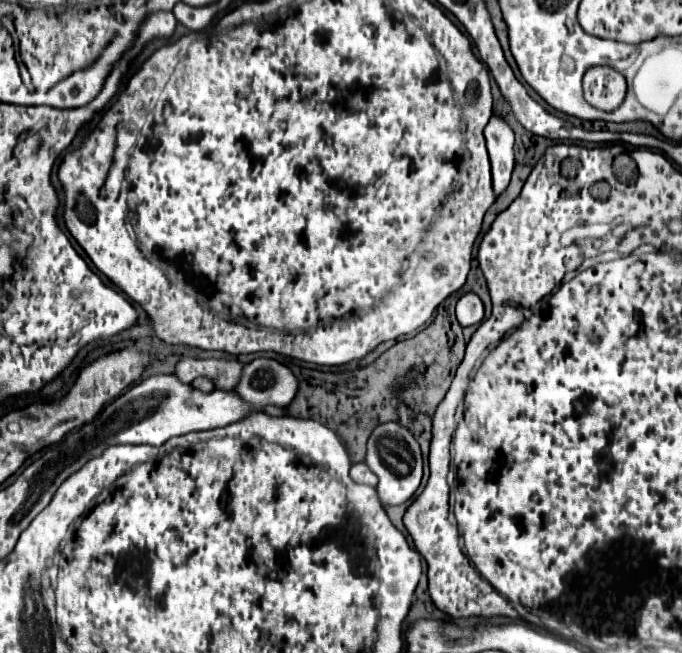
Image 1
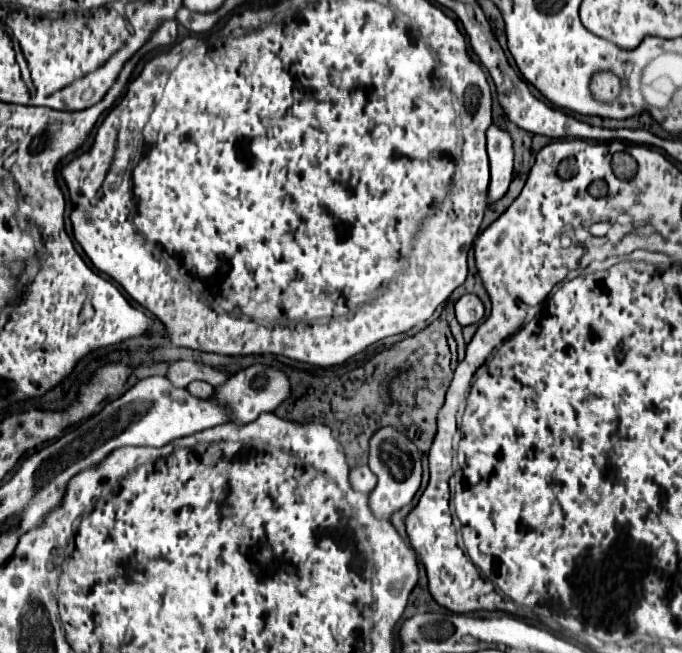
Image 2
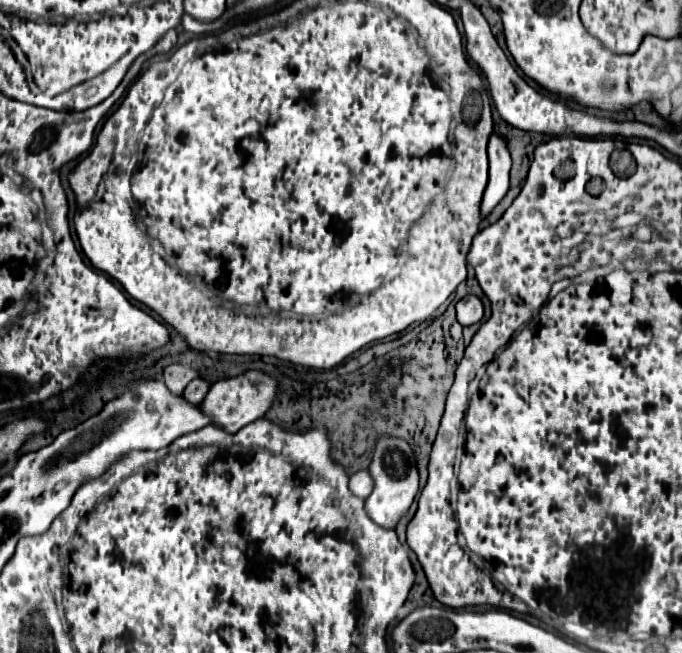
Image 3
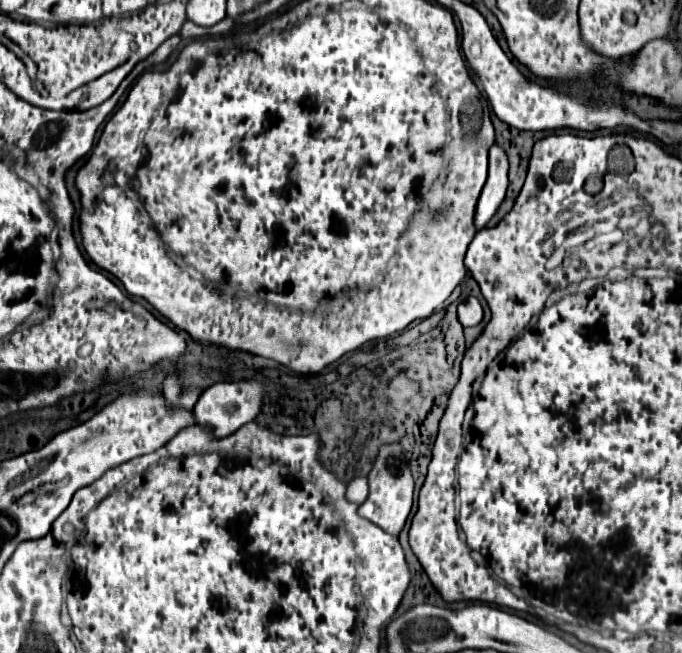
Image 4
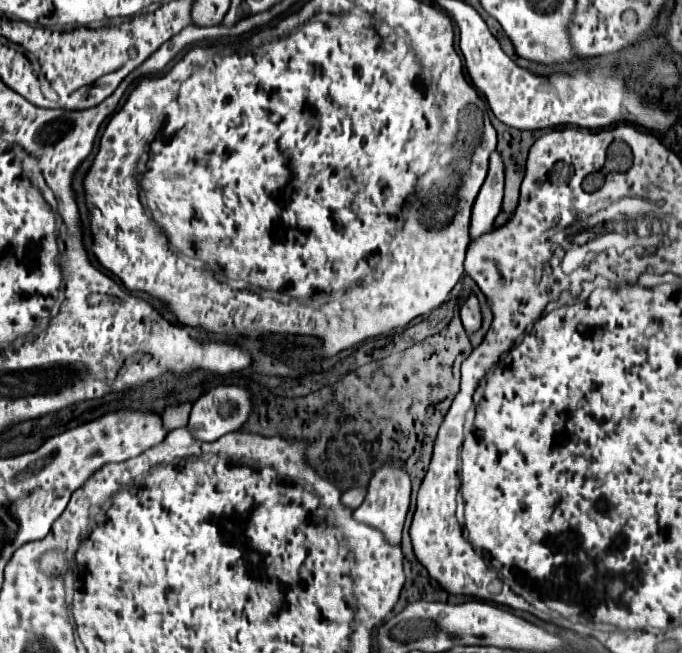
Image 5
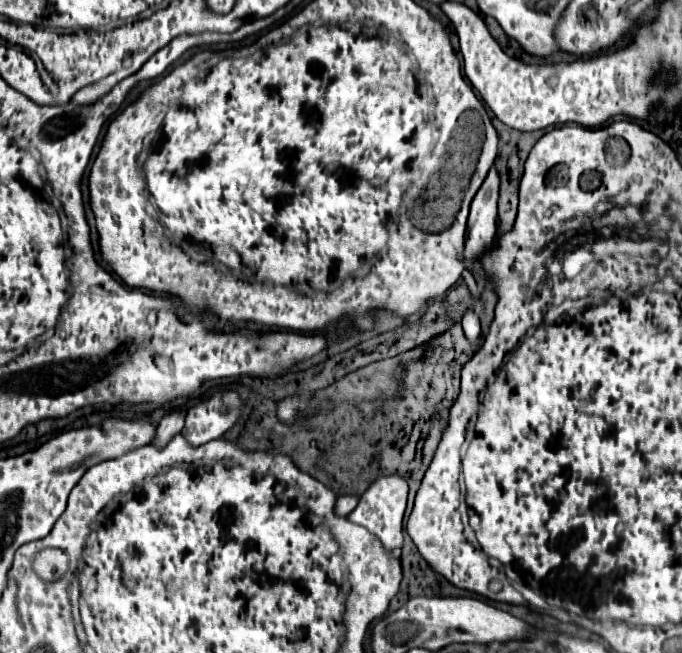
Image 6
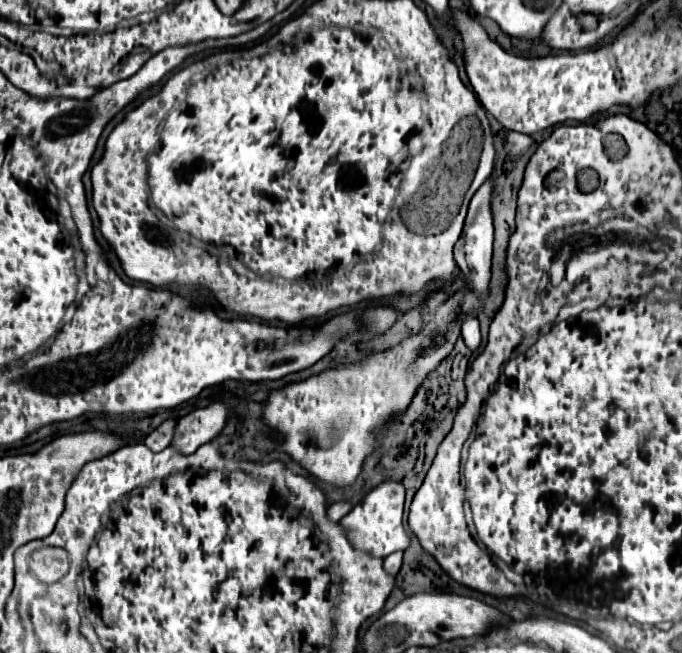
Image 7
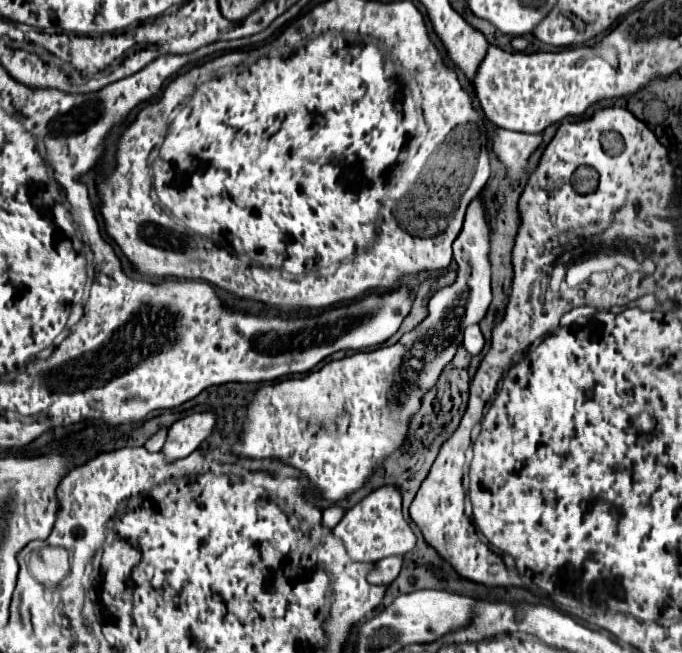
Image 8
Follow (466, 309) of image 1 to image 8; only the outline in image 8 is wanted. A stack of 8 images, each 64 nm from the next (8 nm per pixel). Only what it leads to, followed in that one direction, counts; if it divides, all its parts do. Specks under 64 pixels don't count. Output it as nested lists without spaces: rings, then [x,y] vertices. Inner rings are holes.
[[[474,324],[474,326],[468,326],[468,330],[464,332],[464,348],[472,354],[472,356],[478,356],[484,348],[484,336],[480,332],[480,328]]]

